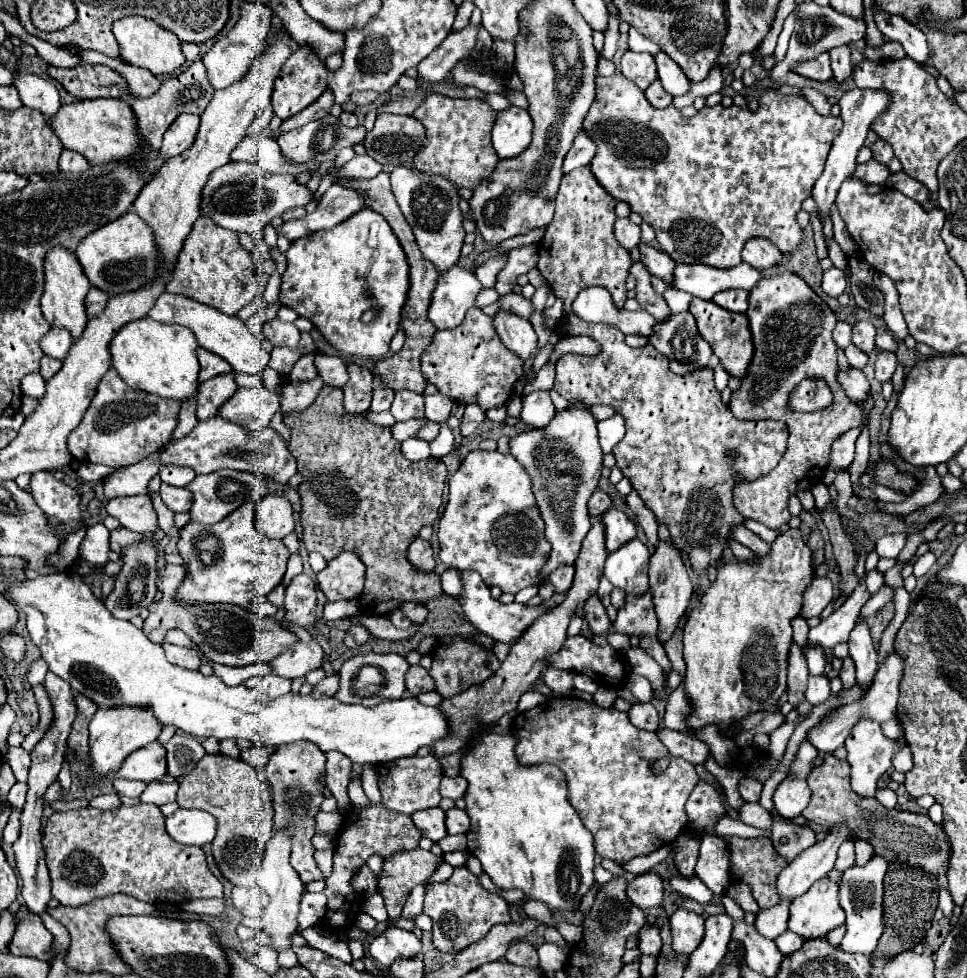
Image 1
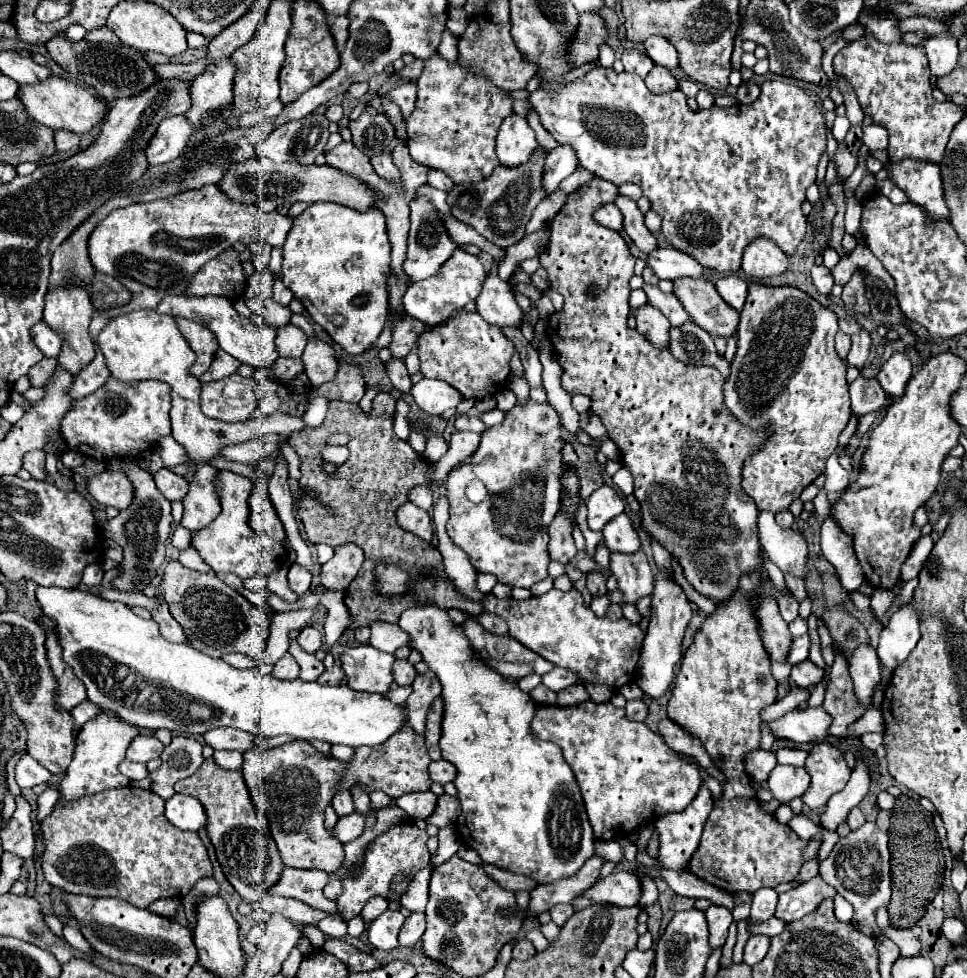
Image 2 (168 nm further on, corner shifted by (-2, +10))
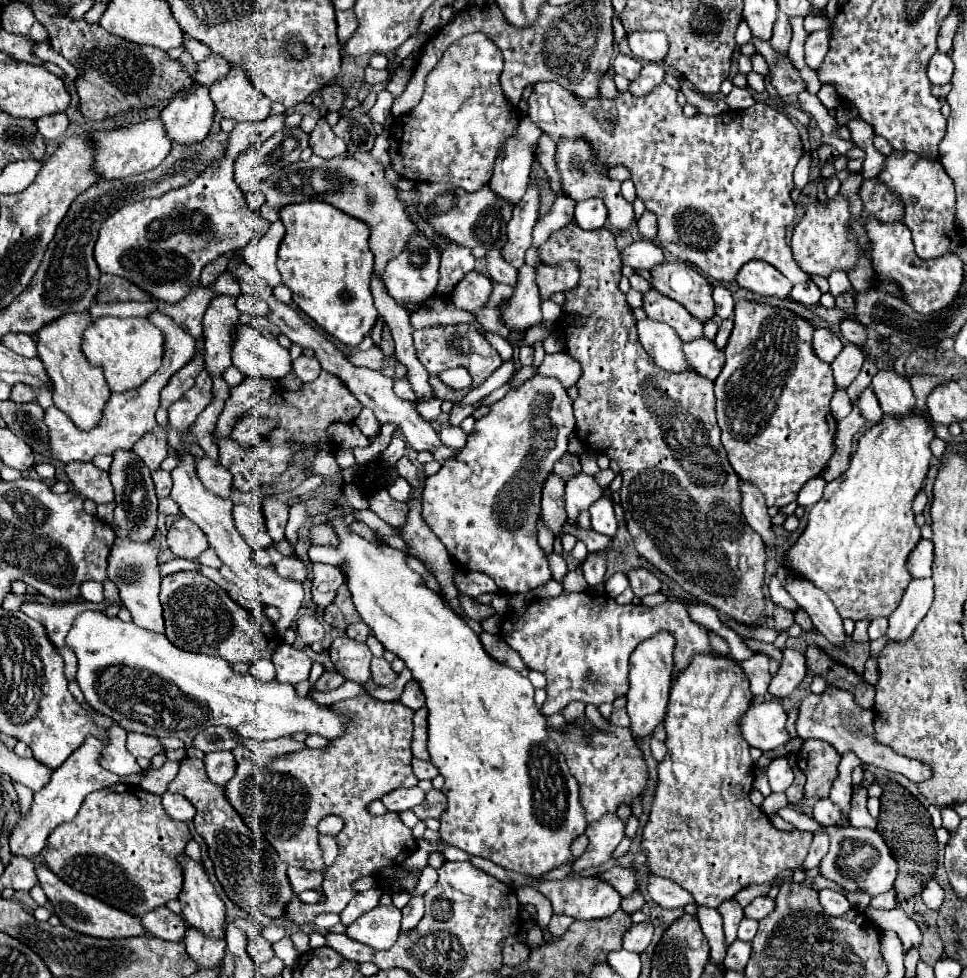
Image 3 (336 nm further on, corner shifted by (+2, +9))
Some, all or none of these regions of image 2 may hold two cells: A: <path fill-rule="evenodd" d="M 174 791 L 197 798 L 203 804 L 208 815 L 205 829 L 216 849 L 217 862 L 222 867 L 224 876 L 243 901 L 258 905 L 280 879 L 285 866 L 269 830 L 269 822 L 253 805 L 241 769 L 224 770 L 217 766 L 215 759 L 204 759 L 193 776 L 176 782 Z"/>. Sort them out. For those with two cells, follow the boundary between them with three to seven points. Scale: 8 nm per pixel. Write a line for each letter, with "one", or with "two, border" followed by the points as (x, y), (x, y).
A: one

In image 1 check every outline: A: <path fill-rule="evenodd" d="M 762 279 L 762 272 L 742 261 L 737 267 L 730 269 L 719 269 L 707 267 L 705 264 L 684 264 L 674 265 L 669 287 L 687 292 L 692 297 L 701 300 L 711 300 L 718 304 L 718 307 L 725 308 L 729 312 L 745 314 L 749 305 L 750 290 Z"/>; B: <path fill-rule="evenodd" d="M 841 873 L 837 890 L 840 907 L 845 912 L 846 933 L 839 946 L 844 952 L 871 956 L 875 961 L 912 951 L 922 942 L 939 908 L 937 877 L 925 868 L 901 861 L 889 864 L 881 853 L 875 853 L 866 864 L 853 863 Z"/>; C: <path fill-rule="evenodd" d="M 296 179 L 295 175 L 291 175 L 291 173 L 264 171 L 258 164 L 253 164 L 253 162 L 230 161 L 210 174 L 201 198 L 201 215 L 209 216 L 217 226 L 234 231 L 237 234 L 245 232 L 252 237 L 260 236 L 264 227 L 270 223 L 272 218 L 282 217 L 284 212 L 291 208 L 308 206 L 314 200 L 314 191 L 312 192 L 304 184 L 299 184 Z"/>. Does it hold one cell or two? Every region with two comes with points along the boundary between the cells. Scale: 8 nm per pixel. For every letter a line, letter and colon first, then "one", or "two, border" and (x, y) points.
A: two, border (749, 291), (740, 287), (725, 289), (718, 291), (711, 299)
B: two, border (889, 864), (882, 881), (884, 925), (872, 953), (873, 956)
C: one

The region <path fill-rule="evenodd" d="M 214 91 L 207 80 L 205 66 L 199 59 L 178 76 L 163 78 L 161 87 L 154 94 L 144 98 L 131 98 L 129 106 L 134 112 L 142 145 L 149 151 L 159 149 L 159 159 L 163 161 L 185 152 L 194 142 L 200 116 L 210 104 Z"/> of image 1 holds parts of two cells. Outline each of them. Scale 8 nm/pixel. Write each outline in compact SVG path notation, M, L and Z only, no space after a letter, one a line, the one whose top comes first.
M199 59L192 62L178 76L163 78L161 87L154 94L144 98L131 98L129 106L134 112L136 129L140 133L142 145L149 151L161 148L164 132L173 124L175 118L183 113L200 117L210 104L214 91L207 80L205 66Z
M188 113L175 118L173 124L164 132L163 142L159 148L159 159L167 161L190 148L195 133L198 133L199 121L199 116Z

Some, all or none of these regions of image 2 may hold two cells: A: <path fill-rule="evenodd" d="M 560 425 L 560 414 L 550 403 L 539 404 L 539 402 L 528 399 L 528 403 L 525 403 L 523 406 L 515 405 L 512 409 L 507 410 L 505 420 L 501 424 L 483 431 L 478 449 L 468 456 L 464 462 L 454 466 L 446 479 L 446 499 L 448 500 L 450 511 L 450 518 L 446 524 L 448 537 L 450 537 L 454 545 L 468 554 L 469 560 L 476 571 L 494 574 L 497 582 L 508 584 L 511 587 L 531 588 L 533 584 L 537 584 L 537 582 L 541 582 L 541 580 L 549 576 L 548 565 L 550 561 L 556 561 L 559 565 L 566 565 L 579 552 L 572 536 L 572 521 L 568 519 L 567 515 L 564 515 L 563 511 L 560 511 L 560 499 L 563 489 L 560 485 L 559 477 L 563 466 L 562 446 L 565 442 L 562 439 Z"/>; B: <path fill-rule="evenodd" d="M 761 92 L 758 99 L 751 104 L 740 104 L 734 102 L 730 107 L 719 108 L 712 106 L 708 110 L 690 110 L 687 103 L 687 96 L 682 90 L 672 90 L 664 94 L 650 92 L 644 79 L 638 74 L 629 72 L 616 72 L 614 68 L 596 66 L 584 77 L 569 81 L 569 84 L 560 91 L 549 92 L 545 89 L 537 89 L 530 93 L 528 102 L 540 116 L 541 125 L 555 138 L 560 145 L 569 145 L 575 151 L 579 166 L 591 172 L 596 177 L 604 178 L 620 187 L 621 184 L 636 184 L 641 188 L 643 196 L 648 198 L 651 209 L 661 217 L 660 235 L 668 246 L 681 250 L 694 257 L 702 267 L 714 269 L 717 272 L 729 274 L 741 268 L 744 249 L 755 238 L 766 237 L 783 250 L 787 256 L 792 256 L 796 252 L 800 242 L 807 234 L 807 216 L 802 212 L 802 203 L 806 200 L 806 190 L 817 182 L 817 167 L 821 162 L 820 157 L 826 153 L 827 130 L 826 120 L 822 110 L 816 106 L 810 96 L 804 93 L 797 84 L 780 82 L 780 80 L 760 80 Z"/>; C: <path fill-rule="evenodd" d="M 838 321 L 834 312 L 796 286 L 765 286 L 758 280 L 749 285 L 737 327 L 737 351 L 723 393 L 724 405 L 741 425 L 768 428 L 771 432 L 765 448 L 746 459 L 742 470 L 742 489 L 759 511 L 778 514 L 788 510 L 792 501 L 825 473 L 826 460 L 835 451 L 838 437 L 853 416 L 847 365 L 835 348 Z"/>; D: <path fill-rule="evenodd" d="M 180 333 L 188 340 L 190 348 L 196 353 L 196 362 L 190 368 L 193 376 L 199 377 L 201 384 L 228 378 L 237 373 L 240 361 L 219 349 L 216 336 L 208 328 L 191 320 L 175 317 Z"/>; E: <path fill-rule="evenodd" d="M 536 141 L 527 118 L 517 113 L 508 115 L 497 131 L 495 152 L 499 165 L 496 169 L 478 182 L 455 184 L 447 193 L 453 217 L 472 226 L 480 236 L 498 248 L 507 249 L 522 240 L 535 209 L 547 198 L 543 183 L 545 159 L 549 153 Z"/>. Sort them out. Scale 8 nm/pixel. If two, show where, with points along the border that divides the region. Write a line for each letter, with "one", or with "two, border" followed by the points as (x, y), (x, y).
A: two, border (559, 511), (547, 527), (549, 538), (547, 552), (551, 560)
B: one
C: one
D: two, border (219, 349), (215, 352), (211, 363), (200, 377)
E: two, border (538, 144), (522, 164), (499, 165)

